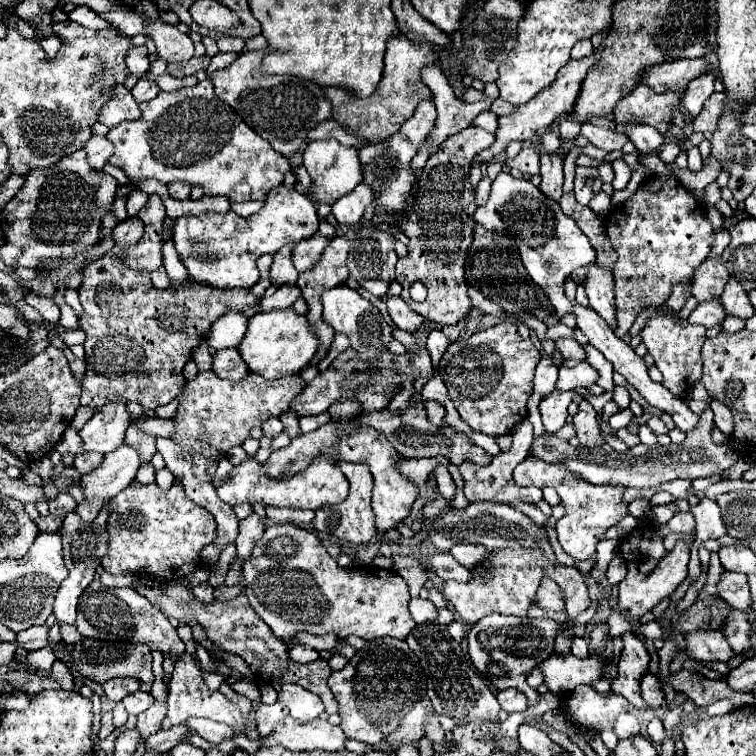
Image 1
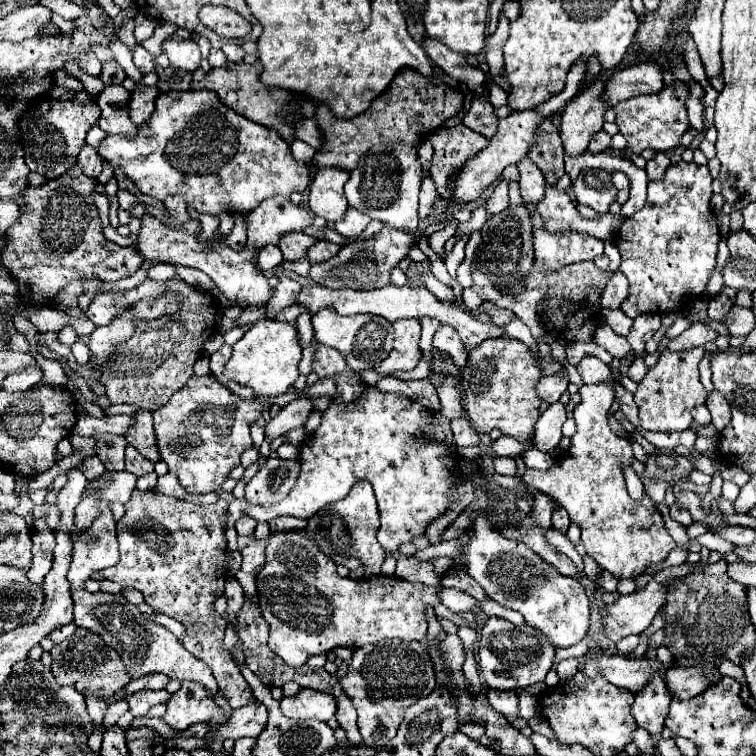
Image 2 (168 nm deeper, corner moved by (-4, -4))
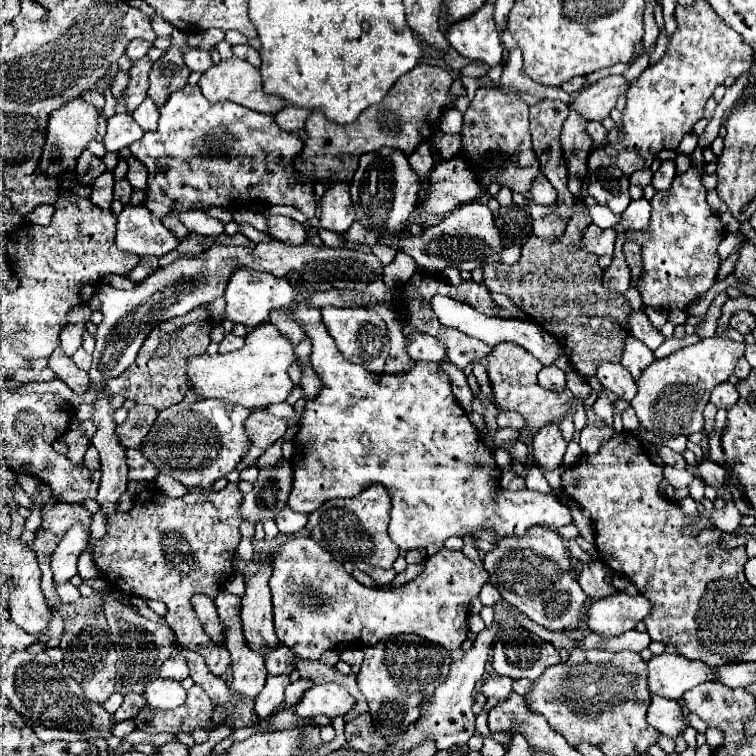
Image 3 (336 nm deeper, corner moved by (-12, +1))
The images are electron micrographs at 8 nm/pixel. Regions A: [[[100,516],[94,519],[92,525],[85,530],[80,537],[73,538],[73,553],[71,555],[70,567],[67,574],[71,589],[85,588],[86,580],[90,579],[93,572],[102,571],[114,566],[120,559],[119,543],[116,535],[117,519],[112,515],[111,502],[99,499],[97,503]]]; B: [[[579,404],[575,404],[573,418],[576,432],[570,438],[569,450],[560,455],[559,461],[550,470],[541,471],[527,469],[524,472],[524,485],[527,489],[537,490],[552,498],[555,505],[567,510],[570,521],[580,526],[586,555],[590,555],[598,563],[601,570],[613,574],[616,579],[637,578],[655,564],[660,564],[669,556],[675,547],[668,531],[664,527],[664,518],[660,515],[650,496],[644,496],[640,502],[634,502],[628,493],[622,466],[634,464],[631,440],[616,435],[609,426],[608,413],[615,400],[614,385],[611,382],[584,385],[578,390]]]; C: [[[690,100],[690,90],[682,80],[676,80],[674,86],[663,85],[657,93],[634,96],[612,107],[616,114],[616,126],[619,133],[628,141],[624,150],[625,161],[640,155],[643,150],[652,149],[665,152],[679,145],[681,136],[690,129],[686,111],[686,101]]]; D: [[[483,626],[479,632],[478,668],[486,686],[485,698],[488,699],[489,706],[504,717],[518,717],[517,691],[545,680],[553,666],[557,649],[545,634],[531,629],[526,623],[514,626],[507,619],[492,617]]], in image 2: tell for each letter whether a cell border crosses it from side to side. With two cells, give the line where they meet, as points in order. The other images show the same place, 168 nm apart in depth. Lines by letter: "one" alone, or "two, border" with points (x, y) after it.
A: one
B: one
C: one
D: two, border (486, 687), (491, 686), (495, 689), (511, 689), (516, 691)

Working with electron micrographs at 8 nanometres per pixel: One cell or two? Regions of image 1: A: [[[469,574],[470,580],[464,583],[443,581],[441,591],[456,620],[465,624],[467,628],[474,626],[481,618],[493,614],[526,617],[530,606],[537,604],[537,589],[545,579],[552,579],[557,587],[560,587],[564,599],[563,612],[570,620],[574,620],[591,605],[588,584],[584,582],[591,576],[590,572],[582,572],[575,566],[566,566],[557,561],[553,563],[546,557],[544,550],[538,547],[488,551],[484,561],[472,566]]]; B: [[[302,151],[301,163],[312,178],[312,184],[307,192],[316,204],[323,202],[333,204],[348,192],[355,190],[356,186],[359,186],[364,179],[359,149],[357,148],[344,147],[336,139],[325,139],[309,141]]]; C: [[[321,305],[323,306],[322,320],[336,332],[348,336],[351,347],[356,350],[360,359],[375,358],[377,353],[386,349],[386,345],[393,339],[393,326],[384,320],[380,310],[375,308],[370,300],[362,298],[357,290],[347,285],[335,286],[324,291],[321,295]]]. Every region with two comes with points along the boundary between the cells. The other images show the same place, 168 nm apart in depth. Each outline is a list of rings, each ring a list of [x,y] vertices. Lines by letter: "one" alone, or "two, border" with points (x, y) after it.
A: one
B: one
C: one

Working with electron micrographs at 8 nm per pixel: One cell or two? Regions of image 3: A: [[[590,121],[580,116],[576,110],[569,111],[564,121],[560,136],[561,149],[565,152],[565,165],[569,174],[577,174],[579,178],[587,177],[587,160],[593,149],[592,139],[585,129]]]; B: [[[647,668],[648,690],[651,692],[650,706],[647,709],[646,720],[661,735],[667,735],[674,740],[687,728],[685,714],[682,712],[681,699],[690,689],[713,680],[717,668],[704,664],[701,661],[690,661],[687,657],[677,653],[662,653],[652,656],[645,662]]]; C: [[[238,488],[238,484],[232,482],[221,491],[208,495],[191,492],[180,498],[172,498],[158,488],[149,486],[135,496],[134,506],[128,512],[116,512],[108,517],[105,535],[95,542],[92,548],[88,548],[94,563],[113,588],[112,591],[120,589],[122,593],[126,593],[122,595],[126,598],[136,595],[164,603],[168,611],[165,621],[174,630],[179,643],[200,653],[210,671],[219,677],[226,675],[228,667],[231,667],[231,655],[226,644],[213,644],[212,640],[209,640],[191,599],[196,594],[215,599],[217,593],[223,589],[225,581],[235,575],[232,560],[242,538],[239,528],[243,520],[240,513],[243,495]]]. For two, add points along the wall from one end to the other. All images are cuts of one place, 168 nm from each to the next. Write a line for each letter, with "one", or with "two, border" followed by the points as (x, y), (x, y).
A: one
B: two, border (651, 693), (656, 692), (662, 696), (678, 700)
C: one

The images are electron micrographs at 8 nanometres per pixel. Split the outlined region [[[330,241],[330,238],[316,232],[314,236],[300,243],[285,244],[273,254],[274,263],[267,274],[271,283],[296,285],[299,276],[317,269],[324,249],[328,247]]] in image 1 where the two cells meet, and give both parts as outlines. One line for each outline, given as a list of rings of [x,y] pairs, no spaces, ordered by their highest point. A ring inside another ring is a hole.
[[[316,232],[314,236],[296,243],[292,260],[299,276],[317,269],[321,257],[323,257],[324,249],[328,247],[330,241],[330,238]]]
[[[289,242],[283,248],[280,248],[276,254],[273,254],[274,263],[267,276],[272,284],[277,285],[296,285],[299,274],[294,268],[292,254],[295,251],[296,243]]]

